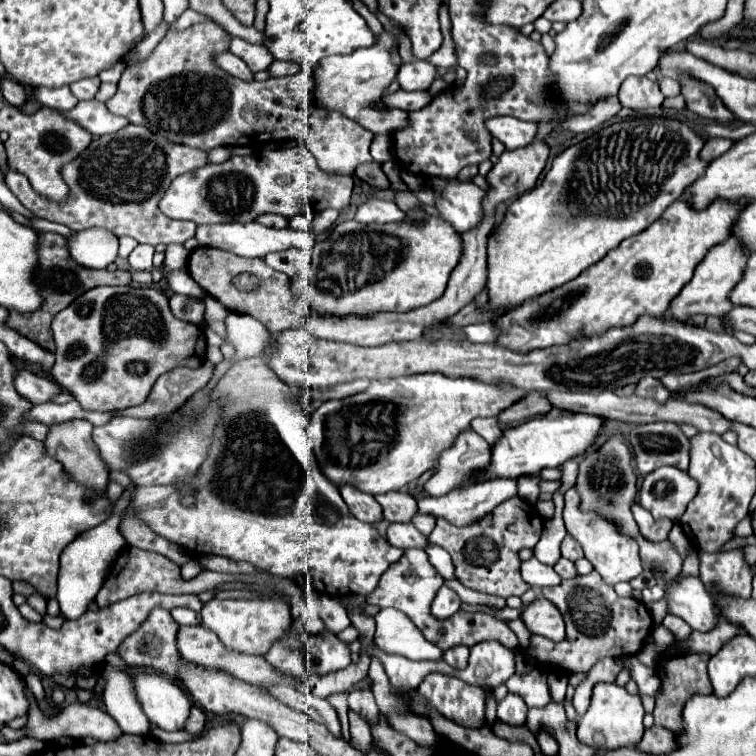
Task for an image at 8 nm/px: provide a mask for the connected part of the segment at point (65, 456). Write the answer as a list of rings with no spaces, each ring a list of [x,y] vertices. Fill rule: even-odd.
[[[67,420],[67,422],[61,422],[61,424],[51,424],[49,426],[49,434],[45,438],[45,450],[51,458],[55,458],[57,462],[63,464],[63,468],[81,484],[85,486],[93,486],[97,490],[105,490],[107,486],[107,468],[105,468],[105,462],[101,460],[99,456],[99,450],[91,438],[91,430],[93,430],[93,424],[87,422],[87,420]]]

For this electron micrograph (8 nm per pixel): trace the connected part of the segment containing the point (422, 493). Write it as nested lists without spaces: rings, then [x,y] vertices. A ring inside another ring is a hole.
[[[425,472],[425,474],[415,482],[415,486],[409,488],[409,494],[411,494],[413,498],[417,498],[417,500],[429,498],[429,494],[427,494],[427,490],[425,490],[425,484],[431,480],[431,476],[433,476],[433,472]]]

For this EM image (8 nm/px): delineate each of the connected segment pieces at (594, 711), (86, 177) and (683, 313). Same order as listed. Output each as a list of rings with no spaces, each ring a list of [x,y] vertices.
[[[599,682],[593,688],[593,696],[591,696],[591,704],[589,704],[587,712],[577,722],[577,736],[581,738],[581,742],[593,746],[599,752],[629,746],[629,744],[635,744],[641,740],[643,714],[645,714],[645,710],[641,706],[639,696],[631,696],[623,686],[617,686],[615,682],[611,682],[611,684]]]
[[[129,124],[123,130],[115,132],[115,134],[105,134],[95,138],[87,150],[83,150],[83,154],[79,158],[75,158],[73,162],[69,162],[67,166],[63,166],[63,180],[69,186],[69,200],[63,204],[53,204],[45,198],[41,198],[39,194],[35,194],[35,190],[31,188],[29,180],[23,174],[17,174],[13,170],[7,168],[5,172],[5,184],[9,186],[9,190],[21,200],[21,204],[25,208],[29,208],[33,212],[33,216],[37,218],[45,218],[51,222],[59,222],[65,224],[71,230],[83,230],[83,228],[91,228],[91,226],[101,226],[111,230],[115,236],[131,236],[137,242],[143,240],[161,240],[159,244],[183,244],[185,240],[195,236],[195,222],[185,222],[185,220],[171,220],[167,216],[163,216],[163,212],[159,210],[159,200],[165,194],[165,190],[169,188],[169,184],[191,170],[197,170],[201,166],[207,164],[207,152],[197,150],[197,148],[189,148],[189,146],[177,146],[153,132],[149,132],[145,126],[135,126]]]
[[[729,238],[723,244],[711,248],[709,254],[697,264],[693,278],[671,300],[671,306],[669,306],[671,316],[675,320],[687,322],[695,314],[703,314],[703,316],[723,316],[723,314],[727,314],[727,310],[733,308],[733,304],[729,302],[729,290],[737,284],[737,278],[741,276],[741,270],[745,268],[745,262],[747,262],[747,254],[741,250],[741,246],[737,246],[735,238]]]

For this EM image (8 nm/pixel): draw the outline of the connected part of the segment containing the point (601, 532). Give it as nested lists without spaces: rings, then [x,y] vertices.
[[[569,488],[565,494],[565,510],[563,510],[563,520],[567,526],[567,532],[579,540],[579,544],[585,550],[585,558],[593,564],[593,568],[605,578],[605,582],[609,586],[615,586],[617,582],[629,582],[635,576],[639,576],[643,572],[643,564],[639,560],[637,554],[637,544],[619,534],[617,528],[613,526],[613,522],[597,516],[597,514],[589,514],[589,512],[581,512],[579,510],[579,494],[575,488]]]

